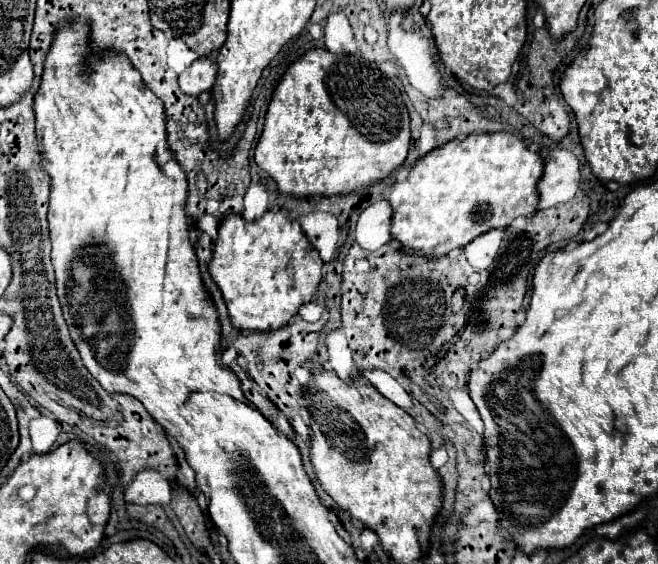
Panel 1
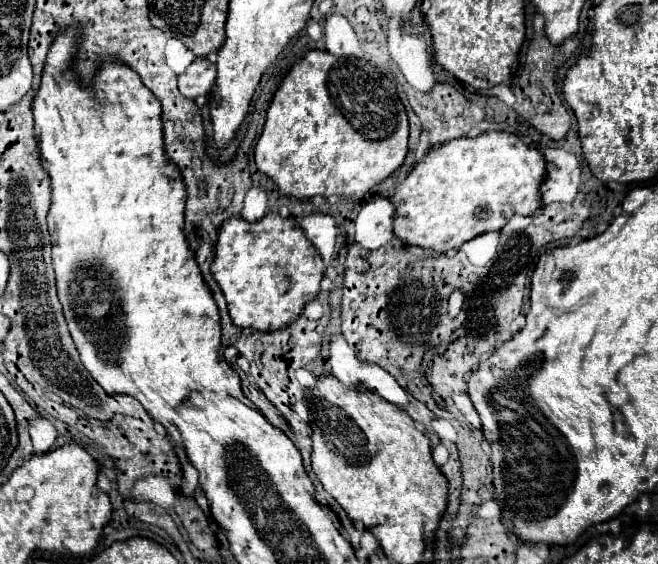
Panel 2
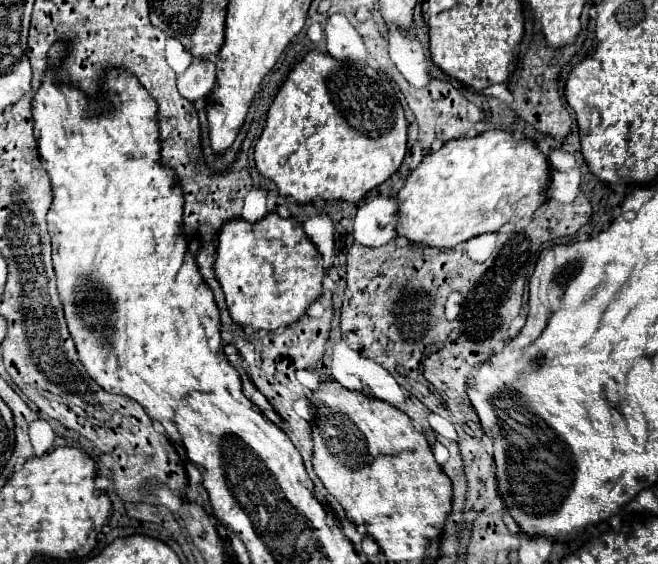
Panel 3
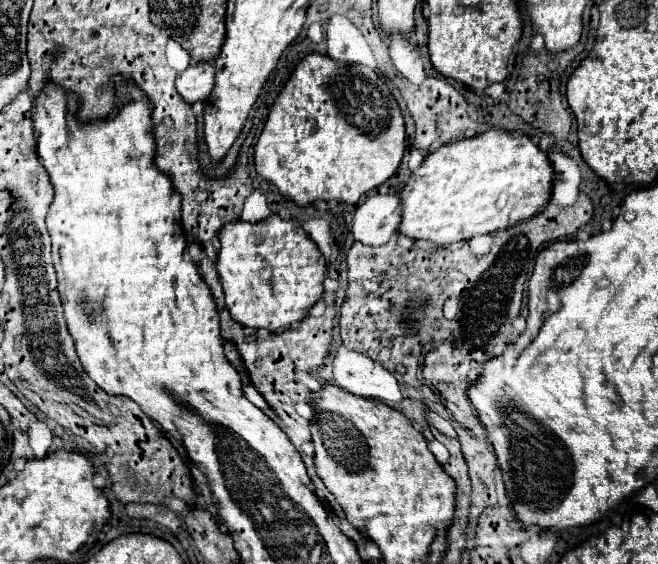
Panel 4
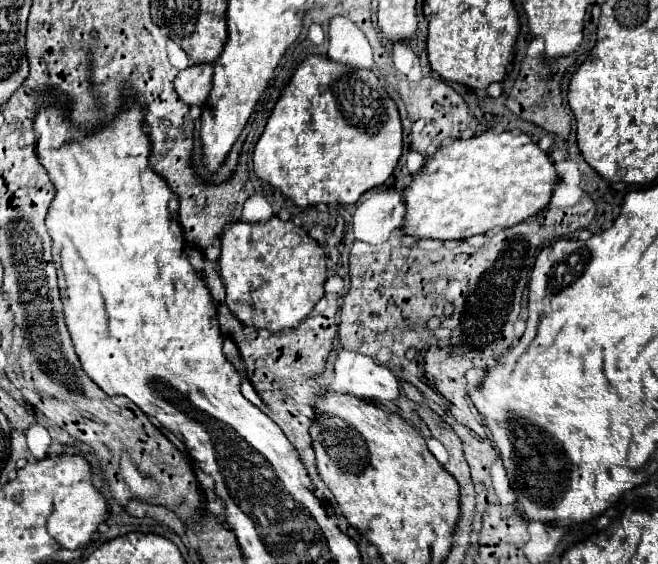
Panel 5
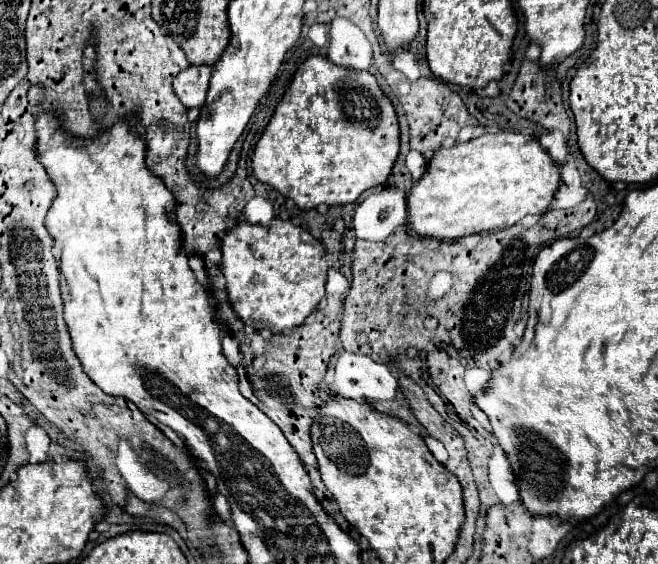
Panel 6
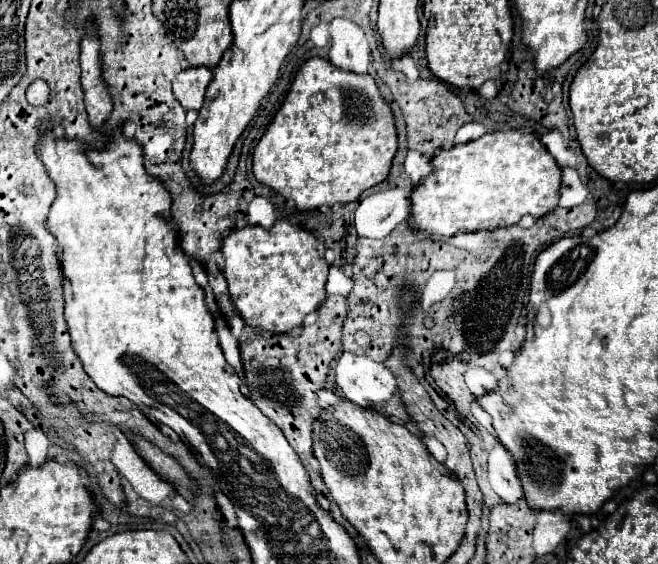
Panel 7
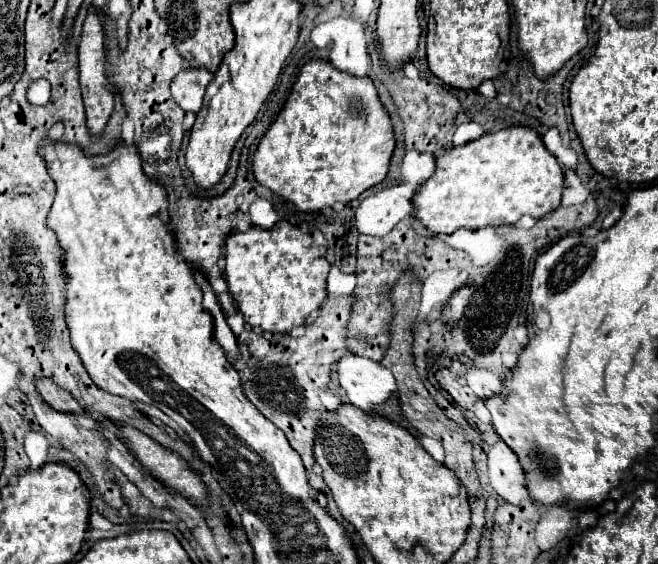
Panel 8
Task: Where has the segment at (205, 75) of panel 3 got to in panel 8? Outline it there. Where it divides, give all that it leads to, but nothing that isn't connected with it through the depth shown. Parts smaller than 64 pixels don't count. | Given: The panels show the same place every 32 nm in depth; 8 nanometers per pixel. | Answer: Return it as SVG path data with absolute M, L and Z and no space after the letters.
M188 68L182 70L174 80L172 80L172 98L184 108L186 112L198 112L204 100L206 86L212 80L212 72L204 68Z

